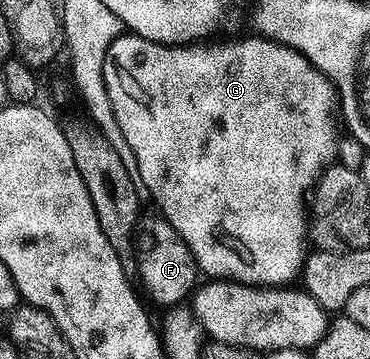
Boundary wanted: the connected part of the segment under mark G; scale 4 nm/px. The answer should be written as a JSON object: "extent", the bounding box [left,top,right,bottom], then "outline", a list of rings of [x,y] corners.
{"extent":[104,34,338,286],"outline":[[[121,34],[106,50],[104,59],[104,81],[118,130],[126,138],[126,146],[138,162],[138,180],[143,191],[152,195],[160,207],[159,215],[168,221],[174,230],[190,246],[196,267],[208,278],[231,278],[242,284],[257,286],[284,286],[301,273],[306,255],[306,197],[316,179],[336,160],[338,120],[334,113],[338,108],[338,97],[332,83],[325,78],[304,56],[266,40],[262,36],[249,34],[245,40],[228,40],[225,44],[197,42],[195,44],[155,44],[141,36]]]}

